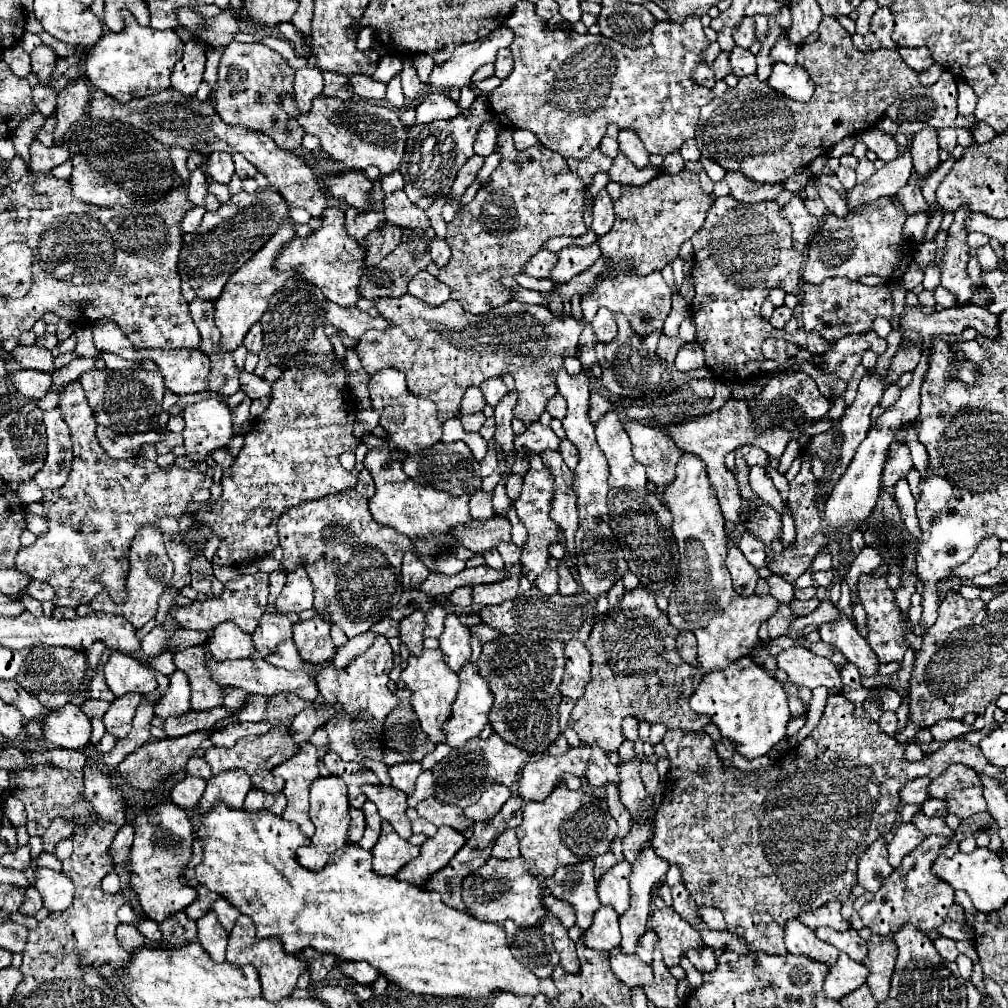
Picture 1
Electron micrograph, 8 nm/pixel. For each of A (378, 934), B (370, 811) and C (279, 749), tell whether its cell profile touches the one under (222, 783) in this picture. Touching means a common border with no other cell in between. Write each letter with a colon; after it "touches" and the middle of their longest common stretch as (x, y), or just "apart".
A: touches (217, 803)
B: apart
C: touches (238, 768)

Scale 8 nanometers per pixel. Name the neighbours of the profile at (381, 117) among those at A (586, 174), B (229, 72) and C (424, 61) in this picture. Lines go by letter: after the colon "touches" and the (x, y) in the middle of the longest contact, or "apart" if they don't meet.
A: apart
B: touches (300, 123)
C: apart

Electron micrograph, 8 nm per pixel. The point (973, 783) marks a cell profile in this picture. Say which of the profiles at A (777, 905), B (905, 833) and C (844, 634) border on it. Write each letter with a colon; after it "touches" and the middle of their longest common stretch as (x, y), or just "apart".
A: touches (959, 763)
B: apart
C: apart

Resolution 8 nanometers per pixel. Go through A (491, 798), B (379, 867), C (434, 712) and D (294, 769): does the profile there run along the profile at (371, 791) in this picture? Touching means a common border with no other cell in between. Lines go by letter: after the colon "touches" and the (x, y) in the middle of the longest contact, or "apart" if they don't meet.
A: apart
B: touches (394, 829)
C: apart
D: apart

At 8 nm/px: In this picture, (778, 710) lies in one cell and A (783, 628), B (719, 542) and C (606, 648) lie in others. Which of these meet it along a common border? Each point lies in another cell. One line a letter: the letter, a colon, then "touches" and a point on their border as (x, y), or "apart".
A: apart
B: touches (726, 665)
C: touches (690, 697)

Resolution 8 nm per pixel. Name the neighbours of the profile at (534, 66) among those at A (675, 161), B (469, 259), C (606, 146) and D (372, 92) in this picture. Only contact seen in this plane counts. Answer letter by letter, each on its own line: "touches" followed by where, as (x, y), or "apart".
A: touches (671, 152)
B: touches (552, 150)
C: touches (606, 129)
D: apart

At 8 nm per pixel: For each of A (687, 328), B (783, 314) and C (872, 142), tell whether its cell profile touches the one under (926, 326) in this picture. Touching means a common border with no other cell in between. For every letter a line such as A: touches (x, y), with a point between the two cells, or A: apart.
A: apart
B: apart
C: apart

